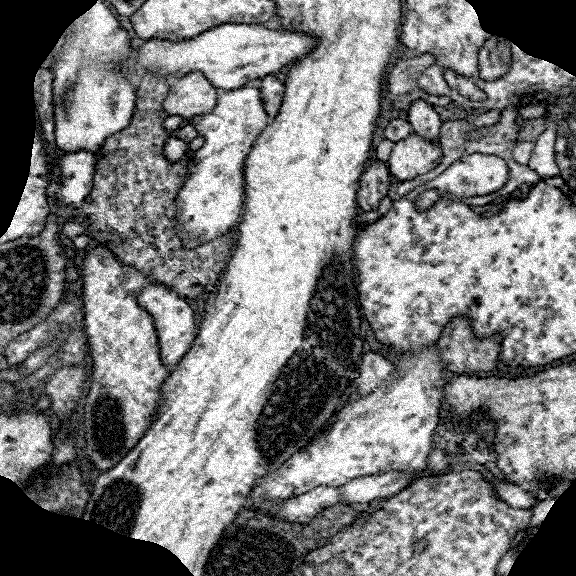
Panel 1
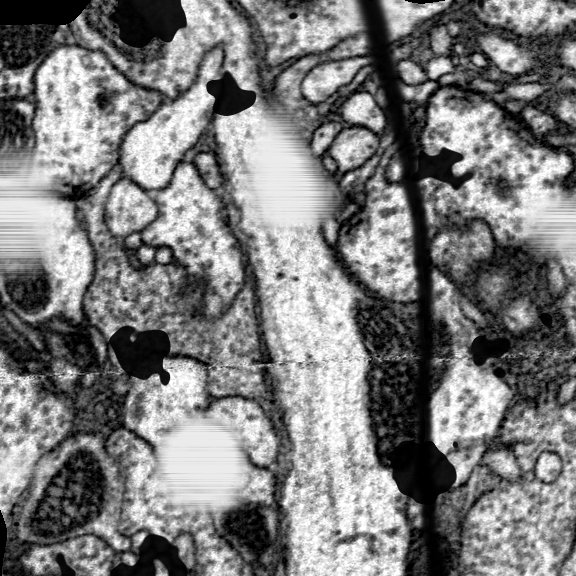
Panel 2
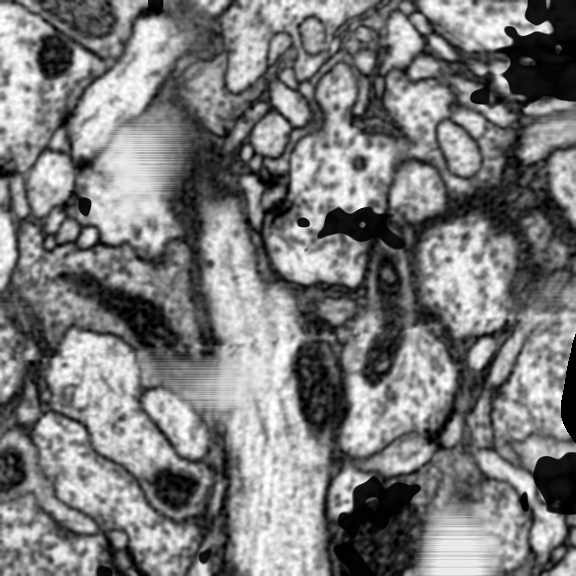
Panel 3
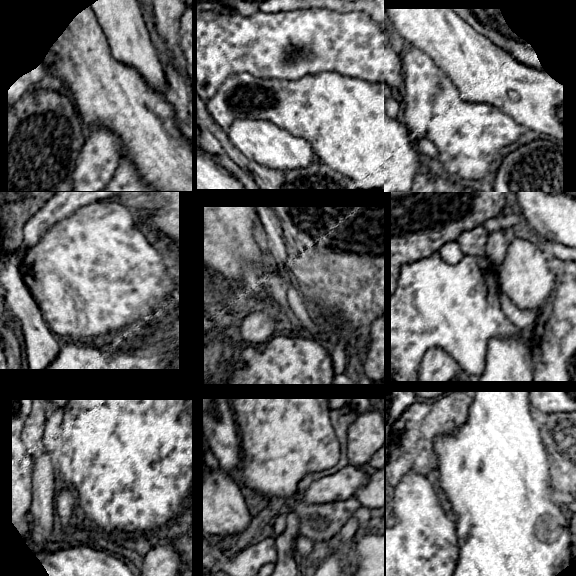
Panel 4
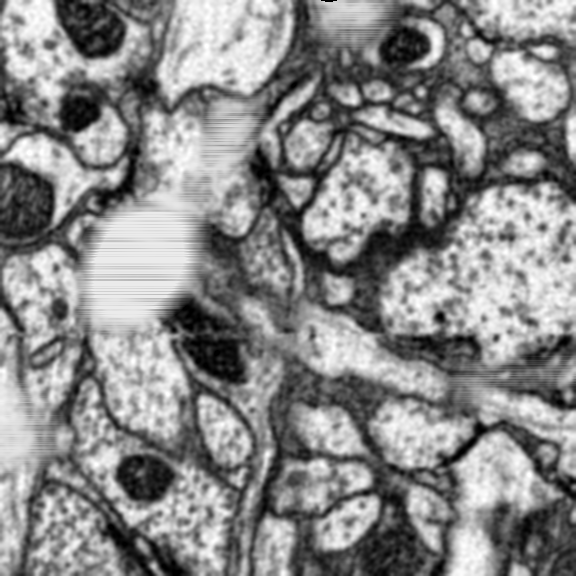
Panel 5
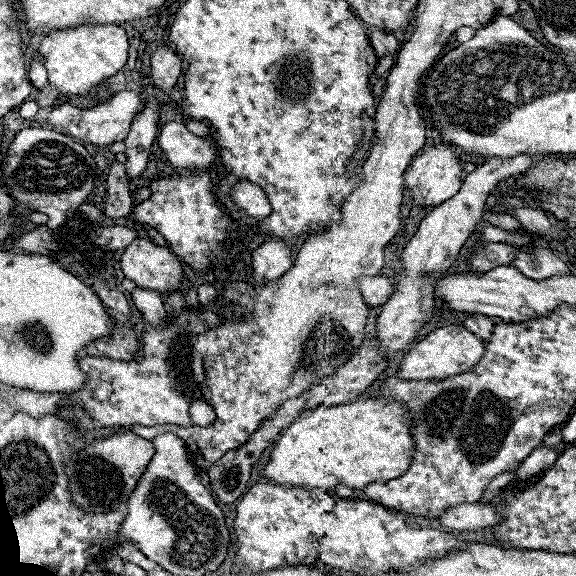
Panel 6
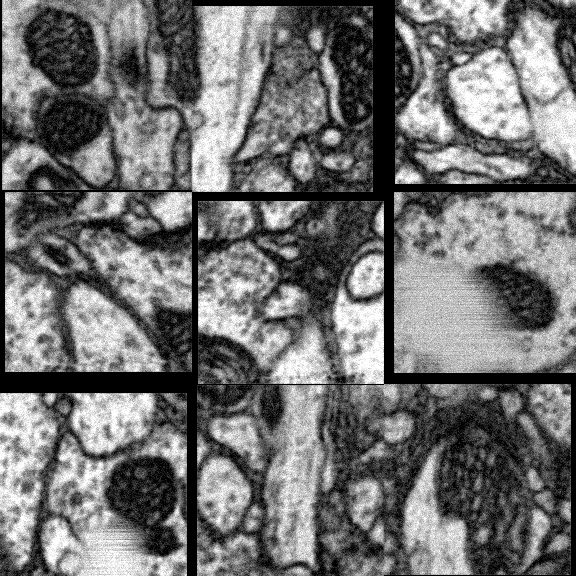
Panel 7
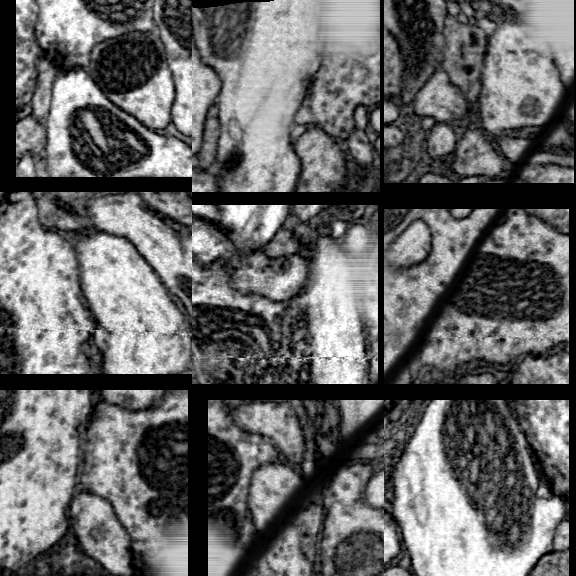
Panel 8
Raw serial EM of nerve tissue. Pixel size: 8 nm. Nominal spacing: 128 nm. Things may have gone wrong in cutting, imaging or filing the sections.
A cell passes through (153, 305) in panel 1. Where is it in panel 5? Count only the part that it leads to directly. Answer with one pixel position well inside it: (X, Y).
(227, 438)

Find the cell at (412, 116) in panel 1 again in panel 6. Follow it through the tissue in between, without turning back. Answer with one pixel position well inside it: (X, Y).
(143, 132)

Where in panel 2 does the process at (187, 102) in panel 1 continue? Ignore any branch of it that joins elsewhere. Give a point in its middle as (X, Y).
(129, 208)

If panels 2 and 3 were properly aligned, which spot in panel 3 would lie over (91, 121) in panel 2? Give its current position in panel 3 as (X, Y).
(29, 93)

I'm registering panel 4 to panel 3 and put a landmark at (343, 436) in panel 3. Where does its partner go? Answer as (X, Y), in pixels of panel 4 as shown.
(114, 211)

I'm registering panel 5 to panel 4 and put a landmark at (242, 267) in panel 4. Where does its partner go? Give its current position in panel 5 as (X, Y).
(325, 358)

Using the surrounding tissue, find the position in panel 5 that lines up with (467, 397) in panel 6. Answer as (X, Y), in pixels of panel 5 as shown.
(181, 466)

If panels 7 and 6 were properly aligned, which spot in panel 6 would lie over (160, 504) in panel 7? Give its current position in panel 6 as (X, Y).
(456, 398)

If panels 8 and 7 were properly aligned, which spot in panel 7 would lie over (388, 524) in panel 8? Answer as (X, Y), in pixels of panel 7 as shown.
(394, 549)

